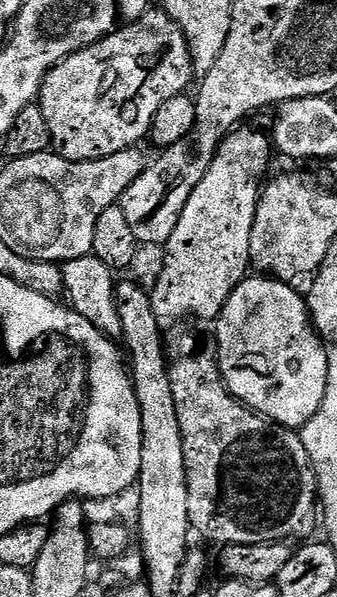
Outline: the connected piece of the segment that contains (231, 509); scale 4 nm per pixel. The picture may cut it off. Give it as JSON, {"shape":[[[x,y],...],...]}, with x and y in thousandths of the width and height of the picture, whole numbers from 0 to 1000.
{"shape":[[[629,583],[585,585],[576,591],[549,591],[540,598],[510,600],[501,613],[507,635],[507,657],[519,662],[519,688],[531,688],[531,722],[543,729],[543,776],[555,782],[555,863],[576,894],[635,906],[644,916],[706,913],[709,910],[792,910],[795,906],[866,908],[869,899],[926,901],[929,884],[947,879],[947,834],[941,829],[941,799],[929,794],[929,777],[917,772],[911,749],[899,749],[893,729],[884,720],[858,719],[825,705],[766,692],[760,685],[739,683],[703,670],[682,658],[656,633],[656,615],[644,610],[644,595]]]}

